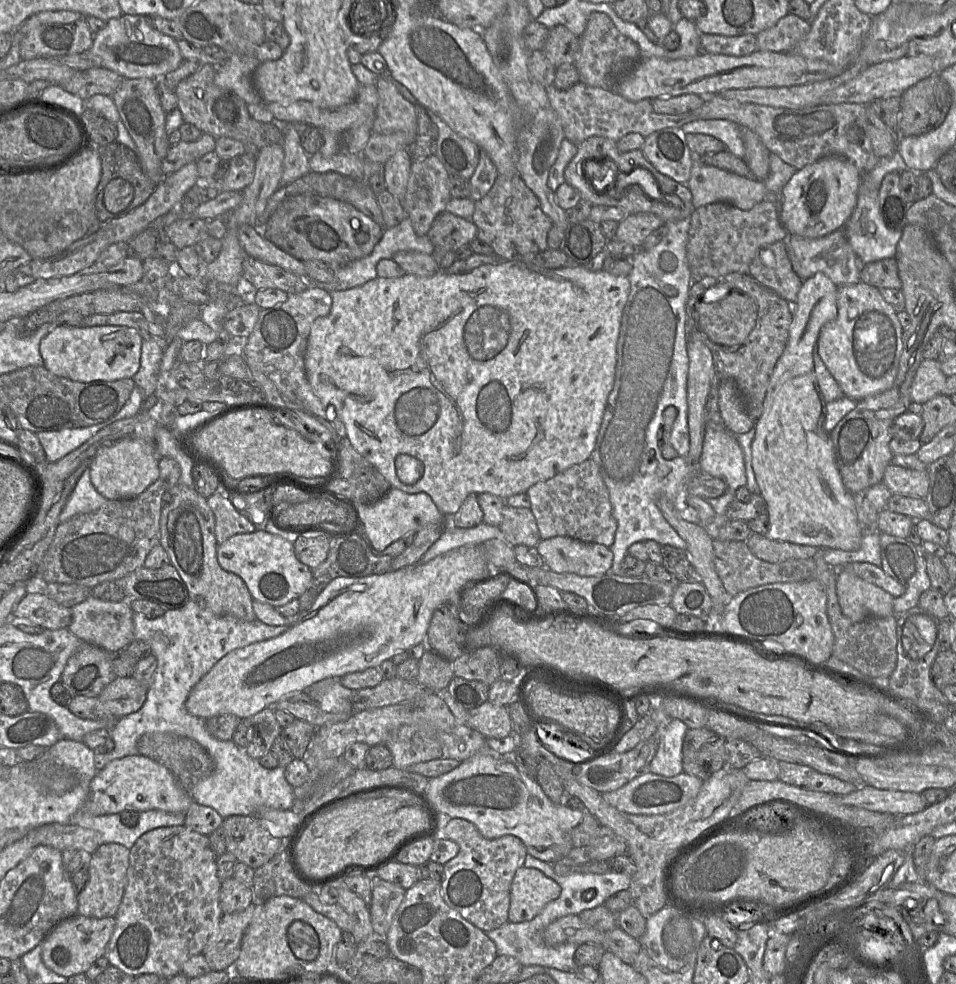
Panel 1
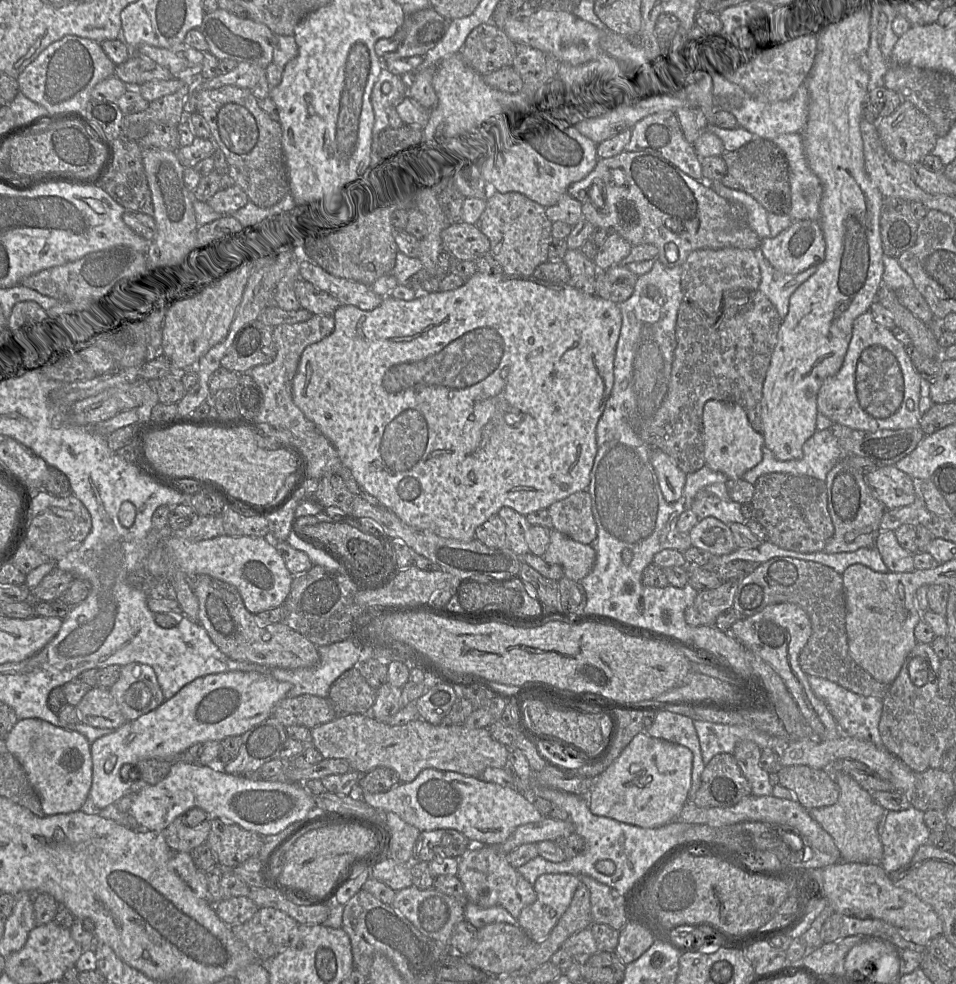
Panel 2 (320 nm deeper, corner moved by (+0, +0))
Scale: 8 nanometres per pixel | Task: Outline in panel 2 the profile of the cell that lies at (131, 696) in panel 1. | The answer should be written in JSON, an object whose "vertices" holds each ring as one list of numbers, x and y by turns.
{"vertices":[[90,688,76,708,79,723,95,728,117,729,127,722,109,689]]}

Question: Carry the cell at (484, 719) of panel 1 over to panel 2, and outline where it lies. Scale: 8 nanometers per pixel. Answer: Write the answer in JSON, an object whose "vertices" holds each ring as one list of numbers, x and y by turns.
{"vertices":[[370,714,338,715,330,722,311,729,312,743,324,759,345,759,350,768,365,774,377,767,392,769,400,783,412,782,424,769,433,768,441,771,454,771,466,776,478,777,486,768,508,767,509,748,495,740,488,728,468,728,465,724,444,726,433,725,417,719,401,726,390,726,376,720]]}

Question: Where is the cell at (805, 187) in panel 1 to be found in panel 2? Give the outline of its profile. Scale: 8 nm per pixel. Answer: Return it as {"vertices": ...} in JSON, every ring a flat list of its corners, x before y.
{"vertices":[[819,219,794,221,778,236,762,239,760,249,771,266,784,274,818,266,826,250]]}

